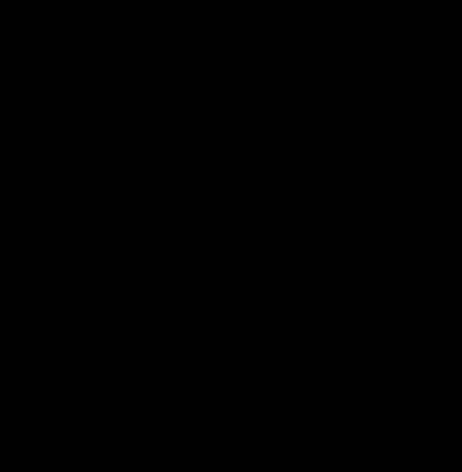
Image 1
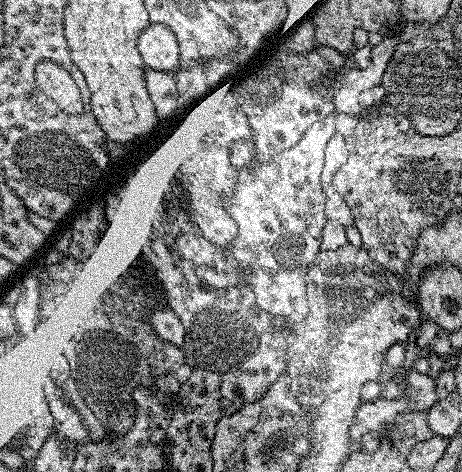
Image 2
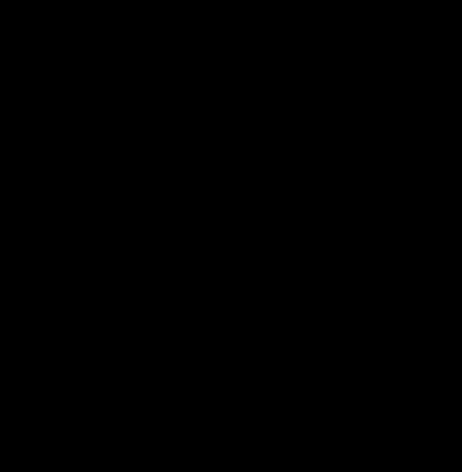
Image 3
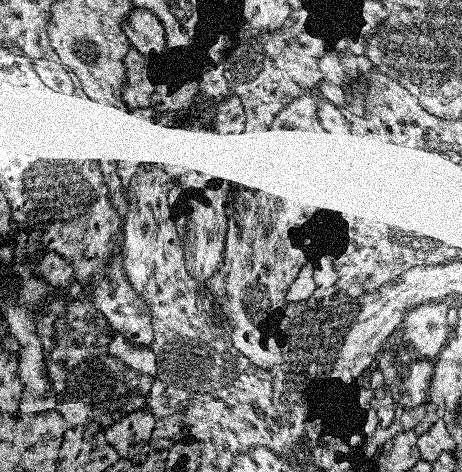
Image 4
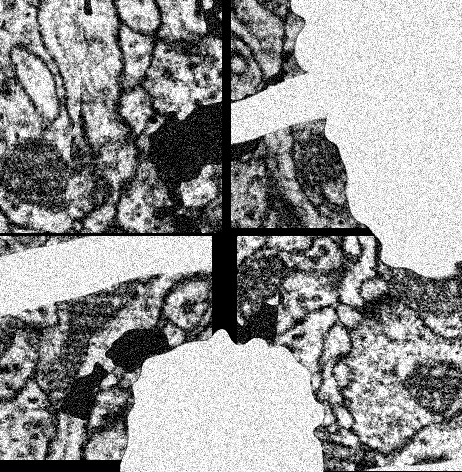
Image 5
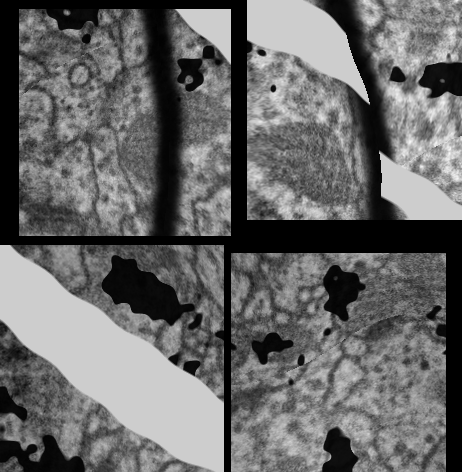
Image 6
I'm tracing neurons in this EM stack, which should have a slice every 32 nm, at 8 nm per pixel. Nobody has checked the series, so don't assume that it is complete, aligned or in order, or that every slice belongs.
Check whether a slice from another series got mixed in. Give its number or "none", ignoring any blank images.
none

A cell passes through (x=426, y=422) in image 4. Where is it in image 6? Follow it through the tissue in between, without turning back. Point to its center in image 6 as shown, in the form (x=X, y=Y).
(x=210, y=361)

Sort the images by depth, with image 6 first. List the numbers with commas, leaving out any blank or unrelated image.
6, 2, 5, 4

